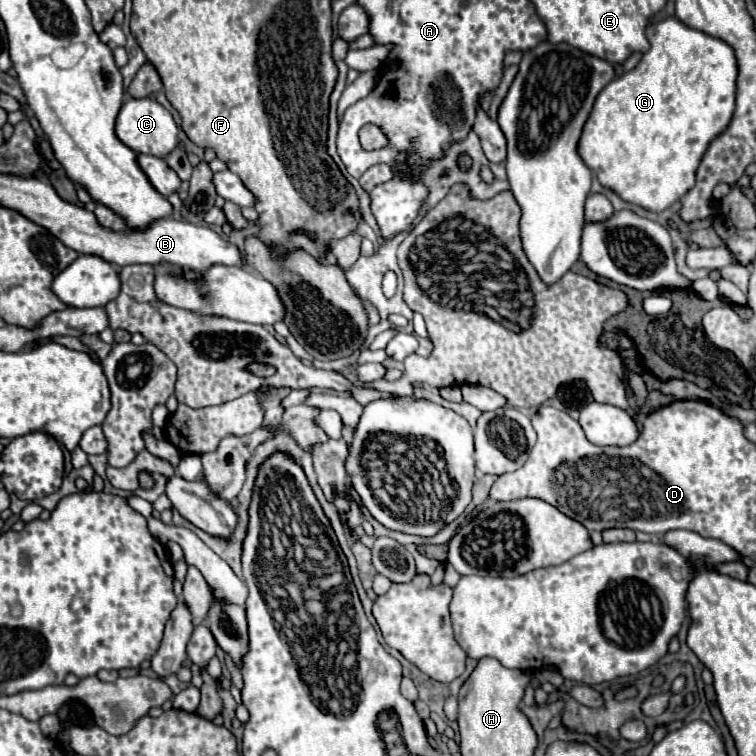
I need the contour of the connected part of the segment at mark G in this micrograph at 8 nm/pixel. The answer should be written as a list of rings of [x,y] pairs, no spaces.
[[[676,17],[650,23],[646,27],[646,37],[650,49],[642,55],[640,63],[632,71],[612,79],[596,97],[578,151],[604,187],[610,187],[628,203],[658,213],[682,199],[694,187],[696,169],[706,147],[730,125],[738,65],[734,49],[726,41],[696,31]]]

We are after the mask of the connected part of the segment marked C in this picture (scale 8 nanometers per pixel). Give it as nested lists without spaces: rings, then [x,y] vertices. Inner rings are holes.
[[[128,99],[120,115],[116,119],[116,135],[122,143],[126,143],[136,153],[166,157],[178,147],[178,127],[174,123],[174,117],[154,99]]]

